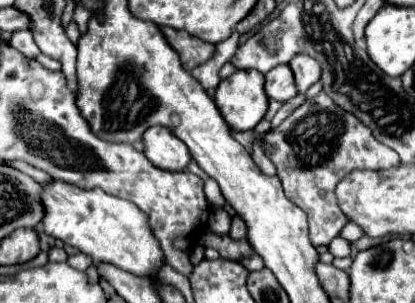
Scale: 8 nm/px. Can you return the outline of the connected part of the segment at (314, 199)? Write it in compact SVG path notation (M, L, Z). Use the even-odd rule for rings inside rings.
M327 94L305 100L279 128L267 132L265 154L277 168L285 196L309 216L309 238L315 246L329 244L343 226L347 216L335 202L335 186L353 170L383 170L399 166L395 150L373 138L371 130L353 114L341 110Z

